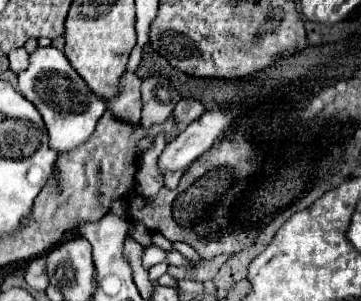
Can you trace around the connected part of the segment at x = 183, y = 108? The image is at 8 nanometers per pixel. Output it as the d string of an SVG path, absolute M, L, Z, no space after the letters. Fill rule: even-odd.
M182 98L178 104L176 104L176 118L180 120L180 130L186 128L194 118L198 118L202 112L204 112L204 104L200 104L198 100L194 98Z

